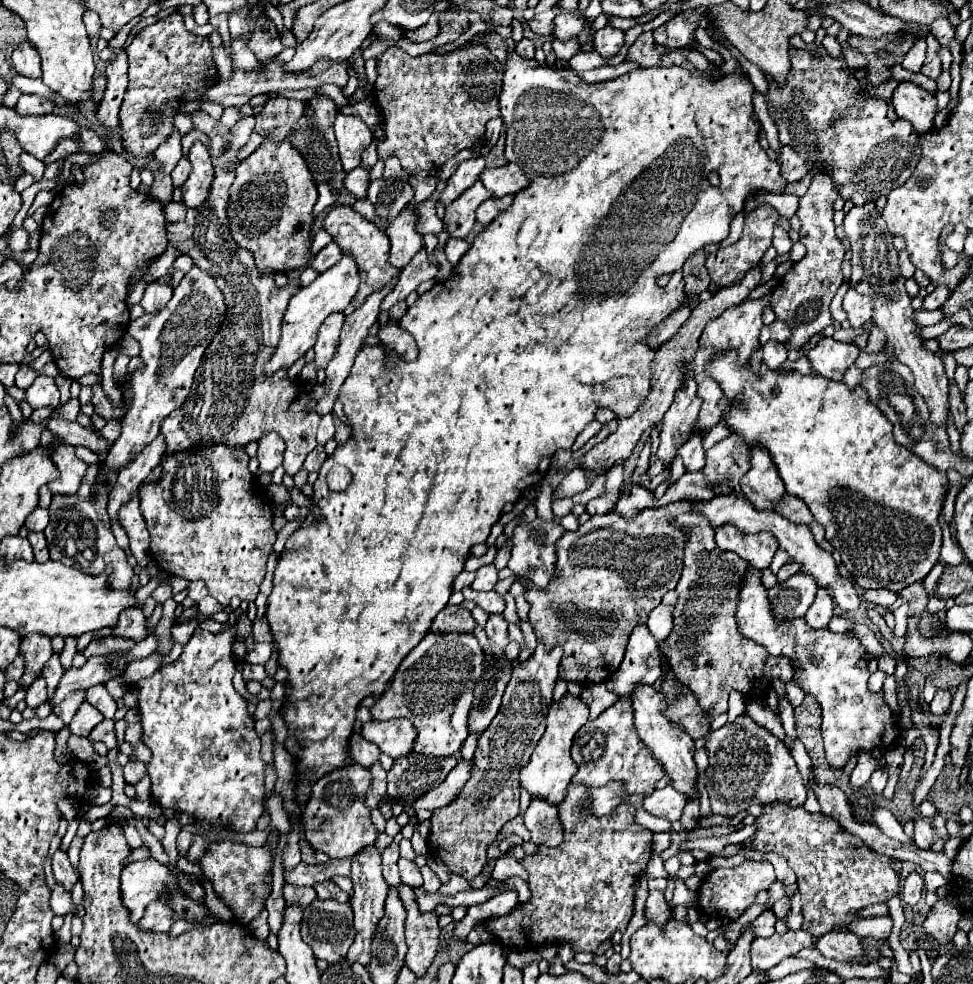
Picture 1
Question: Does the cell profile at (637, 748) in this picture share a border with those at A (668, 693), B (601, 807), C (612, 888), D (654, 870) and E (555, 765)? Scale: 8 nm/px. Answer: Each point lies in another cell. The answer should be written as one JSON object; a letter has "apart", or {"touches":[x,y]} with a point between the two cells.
{"A":{"touches":[643,740]},"B":{"touches":[609,782]},"C":{"touches":[581,783]},"D":"apart","E":{"touches":[570,750]}}

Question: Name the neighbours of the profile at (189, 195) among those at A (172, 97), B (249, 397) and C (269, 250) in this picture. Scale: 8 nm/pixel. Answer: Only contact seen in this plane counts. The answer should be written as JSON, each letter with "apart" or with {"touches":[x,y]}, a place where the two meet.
{"A":"apart","B":{"touches":[209,186]},"C":"apart"}

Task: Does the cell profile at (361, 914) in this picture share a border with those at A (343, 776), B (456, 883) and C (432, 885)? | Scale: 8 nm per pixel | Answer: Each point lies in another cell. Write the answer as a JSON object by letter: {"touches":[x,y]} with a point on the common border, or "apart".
{"A":{"touches":[362,849]},"B":"apart","C":"apart"}

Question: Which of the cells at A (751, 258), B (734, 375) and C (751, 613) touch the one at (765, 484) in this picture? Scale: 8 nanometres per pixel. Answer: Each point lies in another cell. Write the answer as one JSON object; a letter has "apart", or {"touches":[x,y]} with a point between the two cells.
{"A":"apart","B":{"touches":[774,465]},"C":"apart"}

